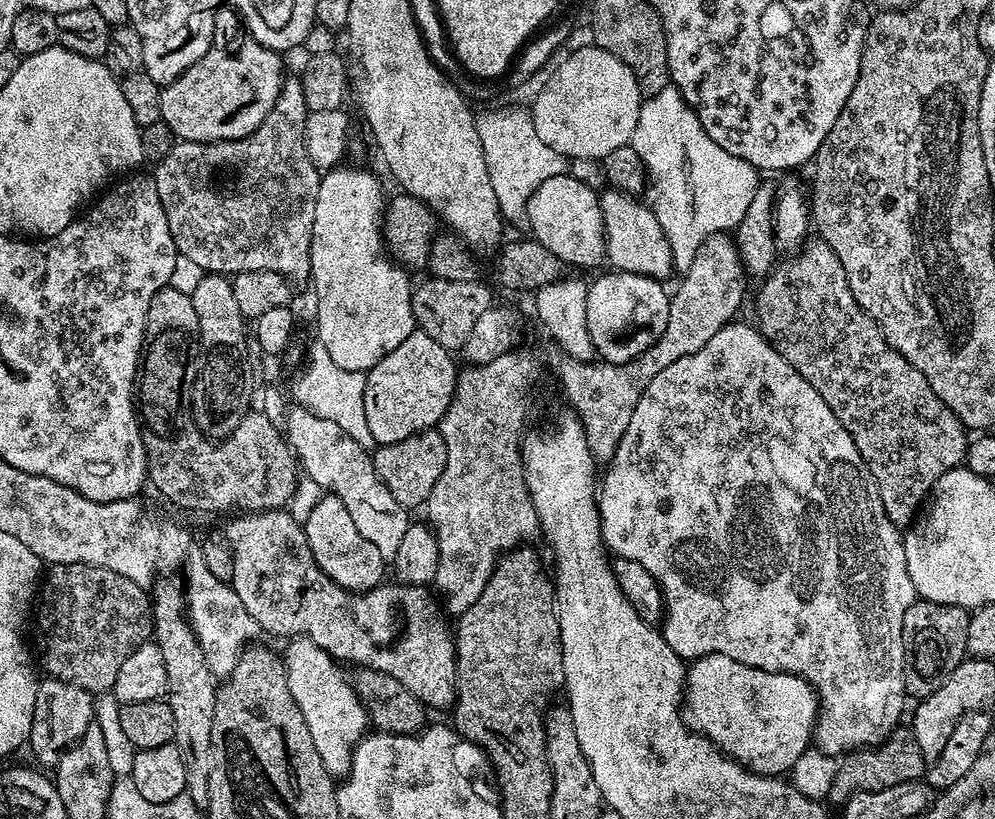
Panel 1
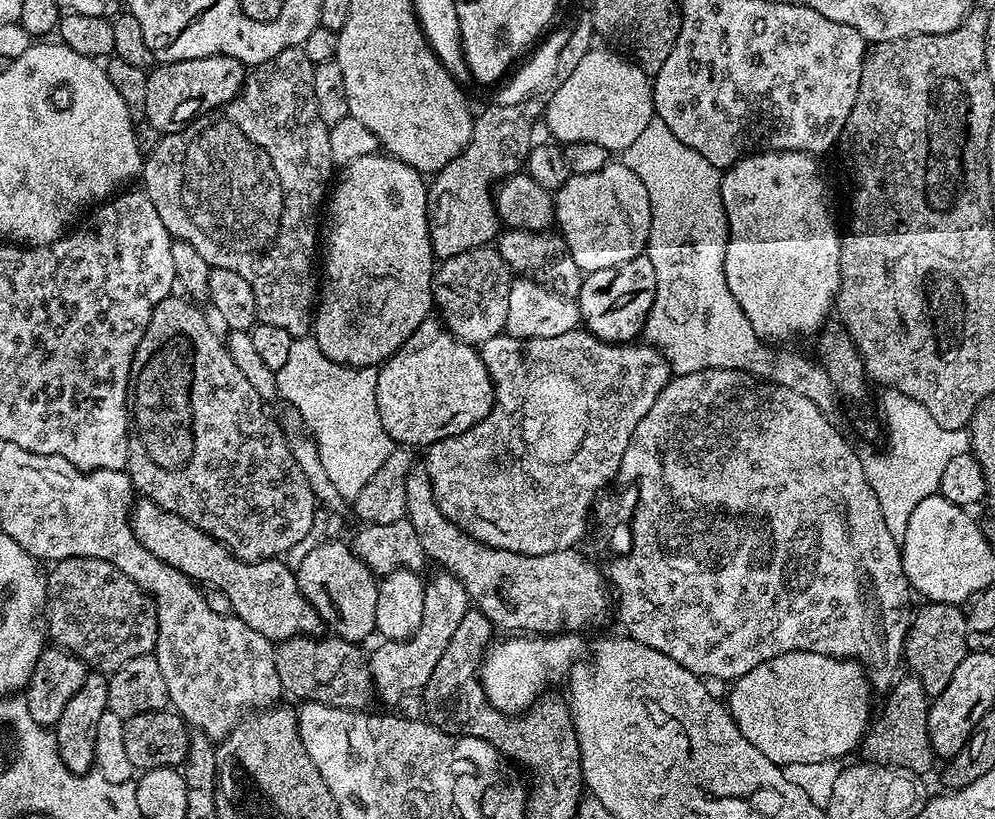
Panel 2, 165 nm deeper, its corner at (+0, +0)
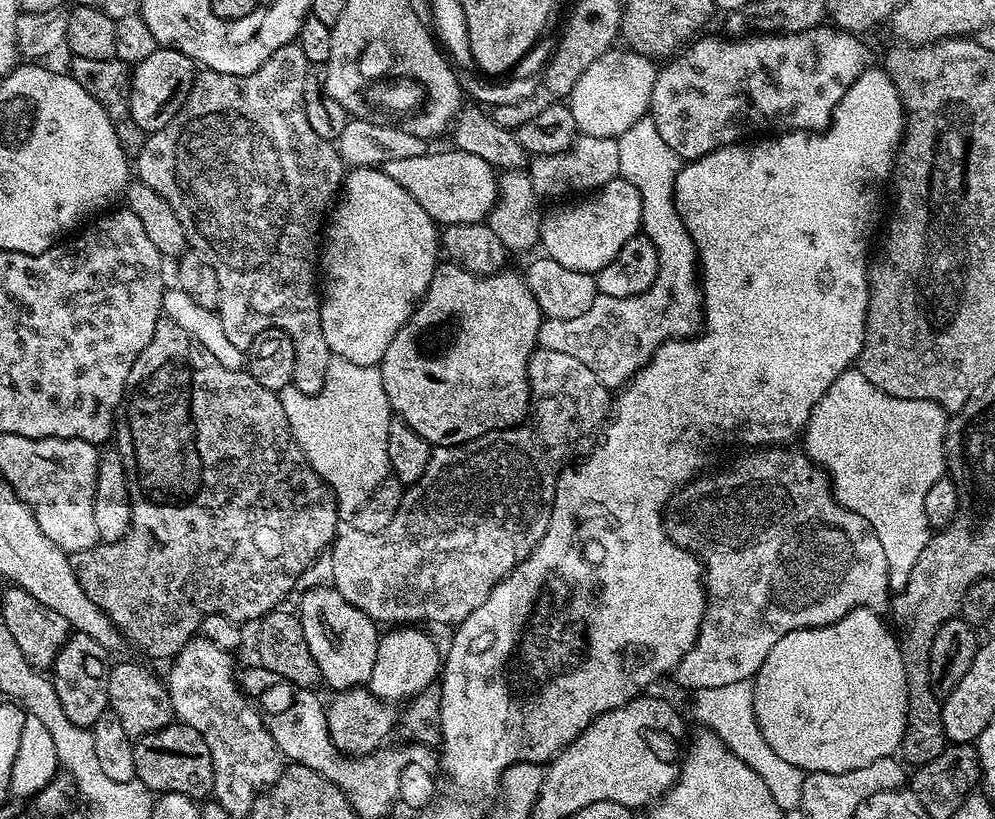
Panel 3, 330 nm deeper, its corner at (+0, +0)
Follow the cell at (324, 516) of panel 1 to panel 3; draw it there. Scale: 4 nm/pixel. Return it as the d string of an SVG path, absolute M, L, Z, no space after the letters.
M331 586L316 588L313 592L308 592L300 600L298 607L302 634L306 638L306 646L310 646L310 654L320 671L321 681L334 688L332 690L343 690L346 688L358 688L367 685L370 674L374 670L374 658L378 658L378 646L380 645L381 633L378 629L377 621L372 620L358 606L350 606L342 594L338 594Z

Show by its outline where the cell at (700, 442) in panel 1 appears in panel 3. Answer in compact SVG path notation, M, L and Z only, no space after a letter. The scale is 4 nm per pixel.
M769 446L749 451L744 455L748 456L734 461L729 468L722 469L717 476L704 474L695 480L689 480L684 487L677 488L676 495L668 501L668 507L664 510L664 533L680 548L693 552L696 559L704 566L706 603L700 633L694 646L690 646L690 650L674 670L677 682L689 690L710 686L730 686L730 682L752 680L756 671L762 666L762 662L766 662L766 654L770 654L771 648L778 643L778 638L786 638L786 634L799 628L821 628L833 624L855 608L883 609L883 604L885 607L890 600L886 554L882 551L882 542L878 542L876 530L868 524L868 521L863 520L858 514L847 512L836 501L823 468L817 468L803 451L795 452L792 446Z

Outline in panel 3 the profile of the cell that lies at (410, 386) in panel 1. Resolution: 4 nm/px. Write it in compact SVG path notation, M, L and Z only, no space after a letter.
M459 262L437 263L436 273L430 278L428 293L420 299L416 309L412 311L412 316L406 322L406 326L402 326L398 334L394 334L394 342L390 342L384 359L378 365L382 374L382 386L386 386L386 398L390 402L393 413L418 434L422 434L422 438L426 438L433 446L450 447L452 444L465 444L474 438L482 438L486 434L503 428L515 428L516 425L525 423L529 415L528 359L538 347L536 339L542 317L538 302L534 302L534 294L530 294L530 286L525 282L523 275L519 271L517 273L508 271L501 270L490 272L487 276L480 276Z

